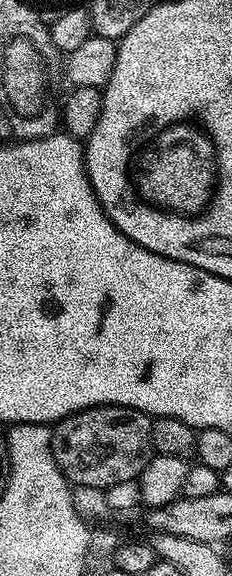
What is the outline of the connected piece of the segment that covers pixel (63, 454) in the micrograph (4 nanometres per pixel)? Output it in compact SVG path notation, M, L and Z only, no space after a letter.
M98 405L82 409L63 421L55 422L51 430L53 459L72 486L109 490L115 484L138 479L155 453L152 418L146 413L120 405Z

